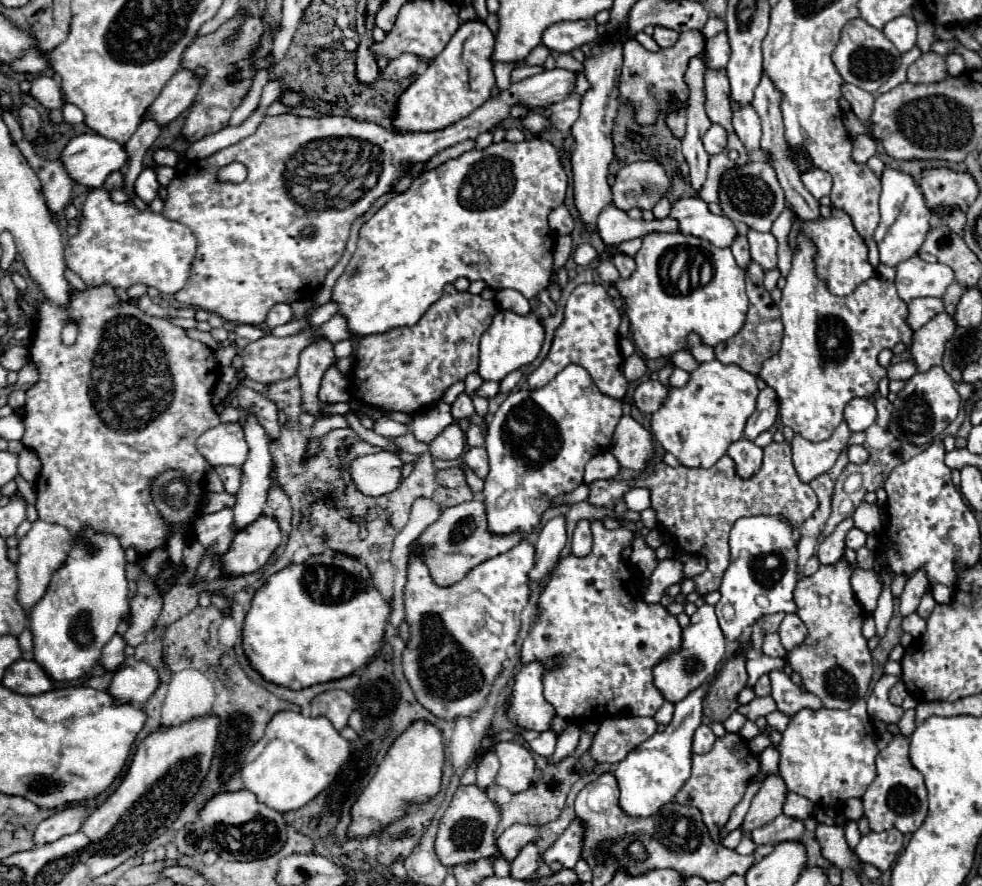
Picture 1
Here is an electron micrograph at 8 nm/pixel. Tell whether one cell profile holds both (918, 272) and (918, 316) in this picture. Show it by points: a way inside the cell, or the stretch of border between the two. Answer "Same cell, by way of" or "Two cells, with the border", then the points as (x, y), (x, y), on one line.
Two cells, with the border (907, 303), (916, 298), (942, 298)

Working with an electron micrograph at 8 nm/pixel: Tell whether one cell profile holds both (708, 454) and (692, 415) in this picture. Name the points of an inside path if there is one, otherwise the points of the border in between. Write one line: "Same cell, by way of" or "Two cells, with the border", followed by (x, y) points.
Same cell, by way of (700, 429)

